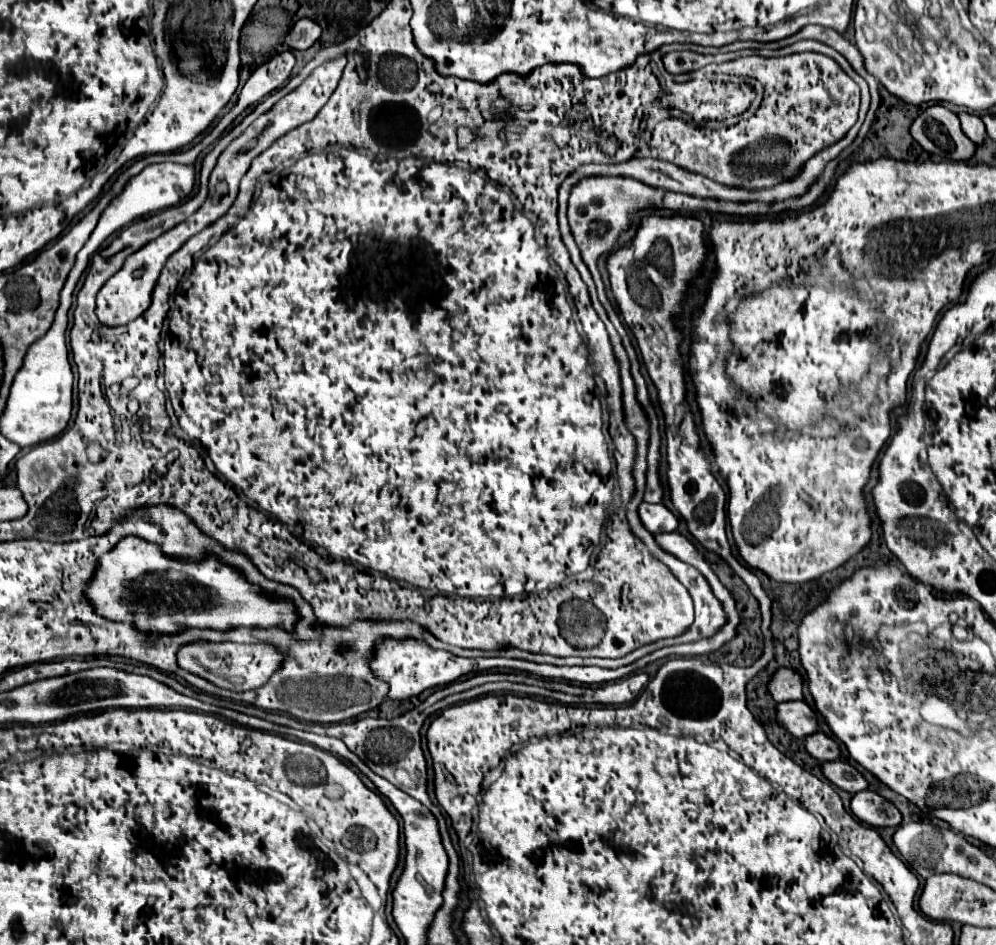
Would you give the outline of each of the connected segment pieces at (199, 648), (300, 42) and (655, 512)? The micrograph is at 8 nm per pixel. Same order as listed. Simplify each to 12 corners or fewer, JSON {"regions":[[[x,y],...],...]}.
{"regions":[[[188,644],[178,664],[246,692],[278,668],[272,644]],[[302,18],[286,34],[292,50],[308,50],[322,30]],[[662,504],[638,506],[644,528],[652,534],[674,532],[678,518]]]}

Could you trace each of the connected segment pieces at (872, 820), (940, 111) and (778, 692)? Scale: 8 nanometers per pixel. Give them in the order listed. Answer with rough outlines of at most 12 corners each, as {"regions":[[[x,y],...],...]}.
{"regions":[[[864,790],[852,796],[852,814],[874,828],[898,826],[894,804]],[[940,104],[914,118],[910,134],[926,152],[968,160],[976,144]],[[778,668],[768,682],[774,702],[802,700],[802,678]]]}

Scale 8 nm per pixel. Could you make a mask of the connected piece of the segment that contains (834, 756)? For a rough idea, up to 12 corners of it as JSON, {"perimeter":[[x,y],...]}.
{"perimeter":[[822,732],[804,738],[804,750],[820,760],[838,760],[836,740]]}

